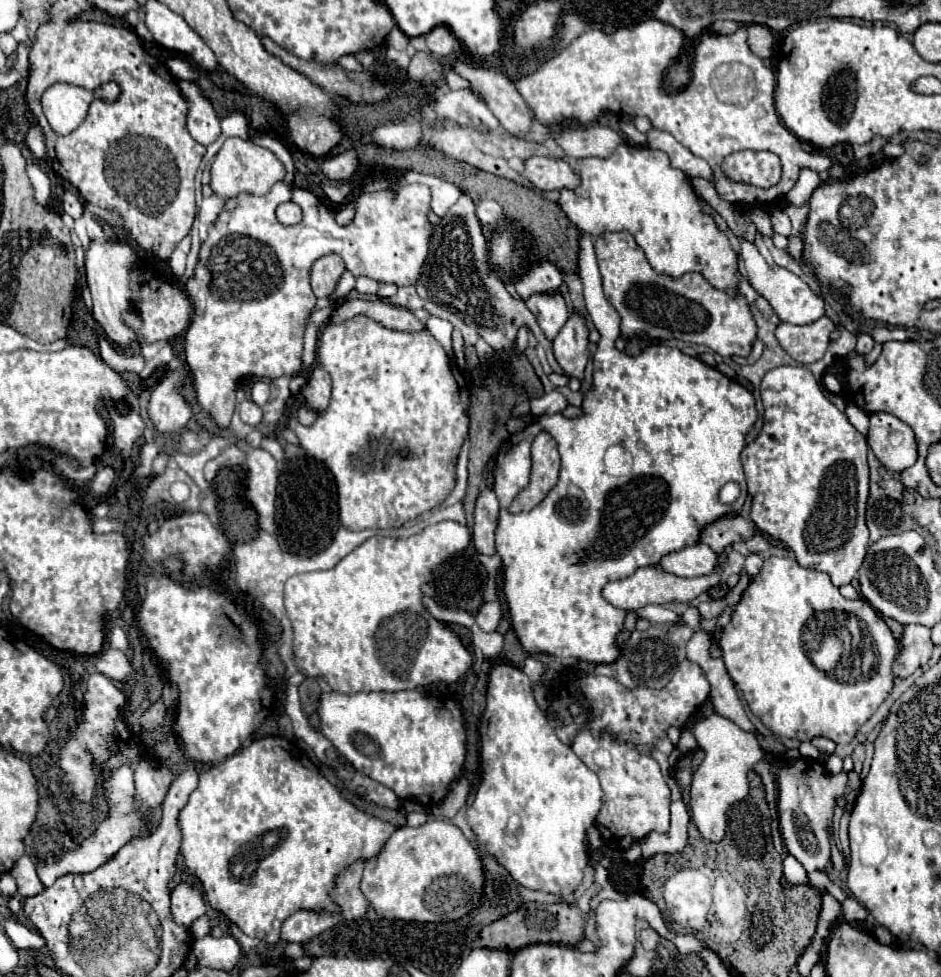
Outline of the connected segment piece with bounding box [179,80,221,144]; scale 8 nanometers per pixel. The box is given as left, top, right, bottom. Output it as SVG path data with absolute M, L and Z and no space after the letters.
M181 80L179 88L181 88L183 96L189 102L187 128L189 128L191 136L199 144L211 144L211 142L215 142L217 136L221 134L221 128L219 128L219 120L215 116L215 110L211 106L211 102L201 94L201 90L199 90L199 86L195 82Z

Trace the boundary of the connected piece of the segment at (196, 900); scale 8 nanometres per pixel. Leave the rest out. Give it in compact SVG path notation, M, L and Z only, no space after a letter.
M179 884L171 892L171 916L179 926L189 928L203 914L205 914L205 902L195 888Z

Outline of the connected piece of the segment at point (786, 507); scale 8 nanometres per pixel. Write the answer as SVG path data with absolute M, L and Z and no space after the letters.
M779 366L769 370L761 382L761 400L765 408L763 428L741 452L751 496L751 520L763 534L783 542L801 566L829 574L835 586L849 584L869 546L869 530L865 524L869 498L867 440L825 398L815 376L805 366Z

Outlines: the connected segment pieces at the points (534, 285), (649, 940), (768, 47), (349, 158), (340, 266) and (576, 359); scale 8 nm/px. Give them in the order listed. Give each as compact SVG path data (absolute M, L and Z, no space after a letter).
M543 260L529 266L529 270L523 272L523 278L517 278L515 290L523 300L527 300L533 292L557 292L561 282L561 272L549 260Z
M651 928L643 930L641 936L639 936L639 940L641 940L641 944L643 944L645 950L657 950L657 946L659 946L659 934L655 930L651 930Z
M751 24L747 44L759 58L769 58L773 54L773 32L763 24Z
M355 150L337 154L337 156L333 156L333 158L325 158L325 160L319 162L319 166L321 166L321 170L327 174L329 180L345 182L345 180L351 178L351 174L353 174L355 168L357 168Z
M325 254L319 260L315 260L313 268L311 268L311 288L315 292L317 298L327 298L339 276L345 272L345 264L343 258L339 254Z
M573 310L553 340L553 354L565 374L583 380L585 364L589 360L589 328L585 316Z

